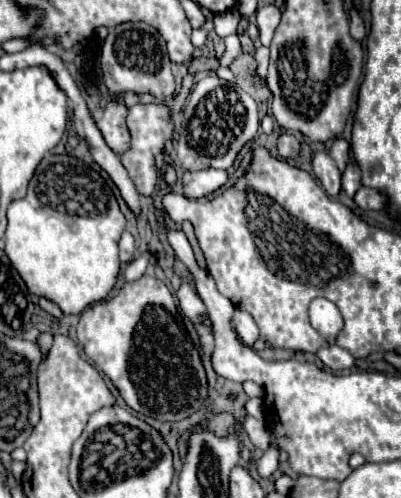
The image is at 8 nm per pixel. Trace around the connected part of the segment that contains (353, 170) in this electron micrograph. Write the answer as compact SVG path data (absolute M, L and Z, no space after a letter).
M352 160L348 164L348 168L342 174L342 190L348 194L348 198L354 198L354 194L360 190L362 182L360 182L360 166L356 166L356 162Z

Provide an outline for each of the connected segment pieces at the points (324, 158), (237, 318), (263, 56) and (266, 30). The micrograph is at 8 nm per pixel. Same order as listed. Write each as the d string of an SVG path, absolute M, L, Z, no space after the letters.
M316 152L312 158L312 168L316 178L322 182L324 190L336 198L340 192L340 170L336 168L334 160L326 152Z
M236 310L234 316L232 316L232 324L234 324L234 330L238 334L238 338L246 344L246 346L252 346L258 338L258 326L254 322L254 318L246 312L246 310Z
M260 46L256 52L254 52L254 58L258 60L258 78L264 78L266 76L266 70L268 70L268 60L270 60L270 48L266 46Z
M272 4L258 8L256 18L258 18L260 42L270 42L272 40L272 36L276 32L276 26L280 24L280 16L282 16L282 12L276 6L272 6Z

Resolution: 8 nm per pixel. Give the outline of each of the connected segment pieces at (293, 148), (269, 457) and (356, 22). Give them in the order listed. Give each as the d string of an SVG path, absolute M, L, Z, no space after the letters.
M284 132L284 134L278 138L278 152L280 152L282 158L288 160L288 158L296 156L298 150L300 150L300 142L298 142L294 136L290 136L290 134Z
M272 444L258 462L258 474L260 478L270 478L276 472L276 468L278 468L278 446Z
M352 16L350 18L350 36L354 40L362 40L366 36L366 28L364 28L362 18L358 18L358 16Z

